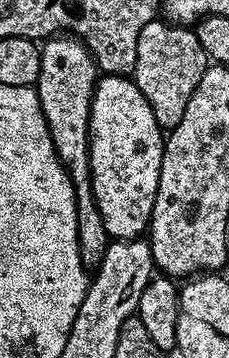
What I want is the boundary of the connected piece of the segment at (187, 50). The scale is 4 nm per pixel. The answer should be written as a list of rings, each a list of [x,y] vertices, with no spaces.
[[[154,20],[147,23],[143,32],[139,32],[139,48],[135,48],[135,68],[132,72],[133,83],[147,96],[147,104],[151,104],[151,112],[155,112],[155,120],[162,131],[168,132],[183,120],[183,112],[195,96],[195,88],[199,88],[199,80],[203,80],[203,72],[208,70],[211,60],[203,52],[203,44],[199,44],[196,29],[179,26],[168,20]]]

